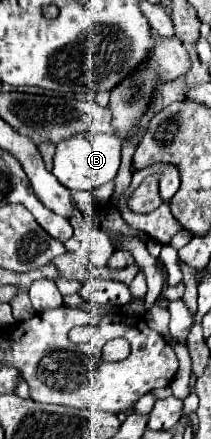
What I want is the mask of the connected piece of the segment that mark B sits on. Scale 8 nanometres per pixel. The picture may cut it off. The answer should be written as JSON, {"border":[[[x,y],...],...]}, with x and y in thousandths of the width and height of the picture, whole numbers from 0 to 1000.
{"border":[[[346,308],[270,330],[251,358],[251,399],[327,435],[441,435],[469,421],[536,412],[573,371],[573,317],[555,308]]]}

